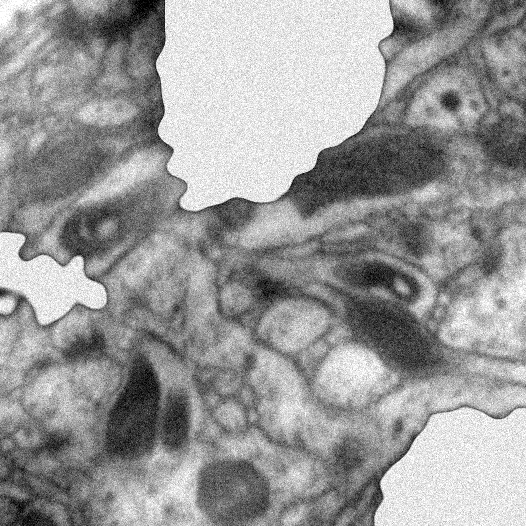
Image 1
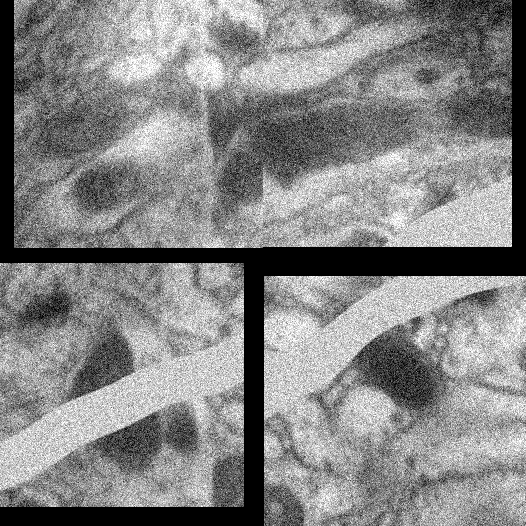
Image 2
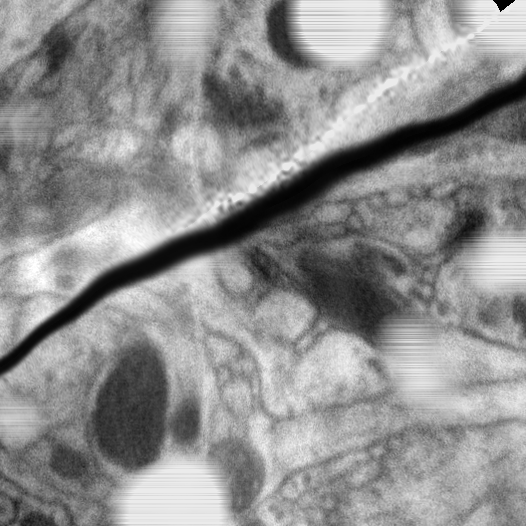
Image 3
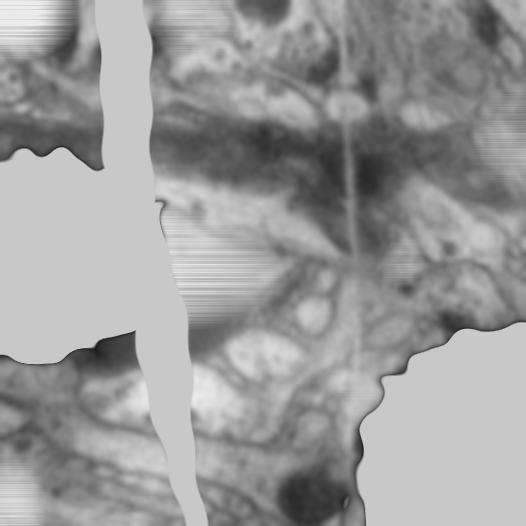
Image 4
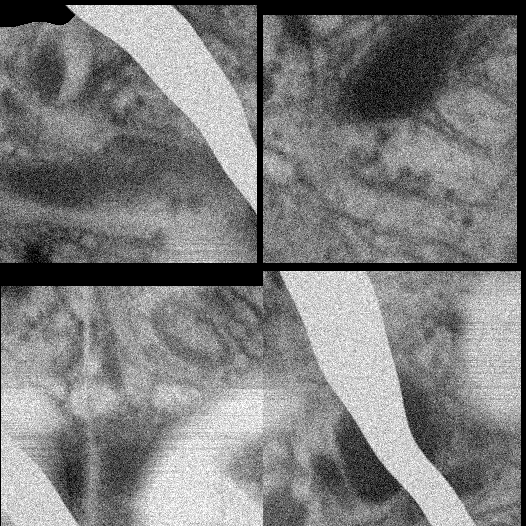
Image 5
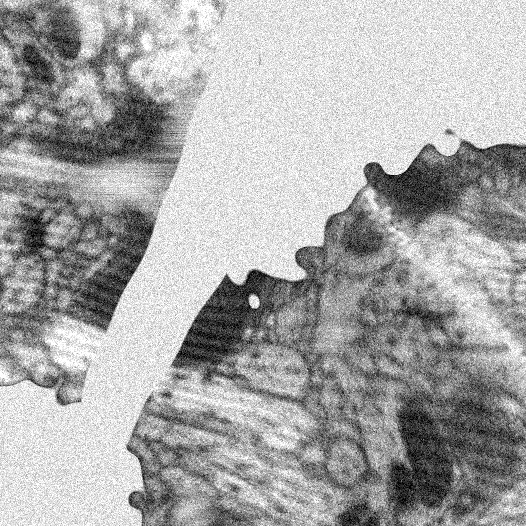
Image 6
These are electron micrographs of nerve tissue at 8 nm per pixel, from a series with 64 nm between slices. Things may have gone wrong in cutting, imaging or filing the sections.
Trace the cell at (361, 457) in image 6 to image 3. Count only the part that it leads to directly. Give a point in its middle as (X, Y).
(237, 393)

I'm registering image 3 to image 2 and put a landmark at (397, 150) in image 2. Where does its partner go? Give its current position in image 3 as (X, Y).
(423, 155)

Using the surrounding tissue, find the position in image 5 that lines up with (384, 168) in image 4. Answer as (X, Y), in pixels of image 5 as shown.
(139, 455)

